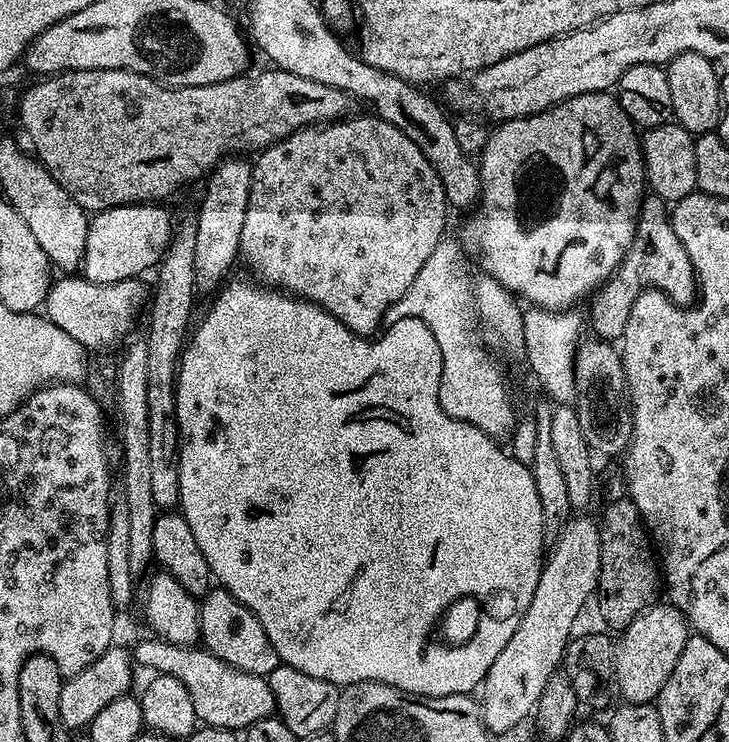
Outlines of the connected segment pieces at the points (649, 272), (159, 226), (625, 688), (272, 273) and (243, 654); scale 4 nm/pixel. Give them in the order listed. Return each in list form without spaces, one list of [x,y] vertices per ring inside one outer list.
[[[655,194],[645,195],[640,202],[640,213],[636,216],[636,233],[630,242],[624,261],[612,272],[605,284],[600,285],[591,297],[590,328],[599,339],[616,342],[623,337],[626,318],[643,292],[655,290],[665,292],[674,304],[688,306],[697,299],[696,271],[686,254],[686,246],[678,242],[670,215],[669,201]]]
[[[141,202],[139,204],[117,204],[105,207],[104,212],[93,215],[86,230],[86,248],[82,263],[82,276],[92,283],[112,284],[122,282],[123,279],[137,279],[143,277],[147,268],[155,269],[164,259],[164,252],[172,240],[174,216],[166,209],[160,208],[156,202]]]
[[[656,602],[645,608],[615,641],[614,688],[619,695],[620,692],[624,695],[623,699],[629,704],[655,701],[662,686],[666,686],[666,678],[674,674],[674,666],[678,666],[678,658],[682,658],[682,650],[688,641],[690,625],[687,618],[671,602],[663,603]]]
[[[356,115],[334,120],[323,126],[299,128],[294,134],[270,145],[257,155],[260,157],[252,164],[250,198],[246,206],[246,216],[242,221],[238,256],[241,261],[248,263],[249,270],[253,272],[251,275],[261,285],[289,293],[301,300],[309,300],[311,304],[316,304],[338,322],[342,322],[342,326],[346,326],[354,334],[371,337],[381,327],[380,319],[383,321],[391,308],[406,294],[406,290],[410,290],[414,278],[418,278],[418,270],[426,266],[426,258],[430,258],[430,254],[434,254],[434,250],[440,245],[445,235],[444,227],[448,224],[450,205],[444,193],[442,178],[438,178],[434,166],[426,158],[426,154],[418,150],[413,140],[406,138],[406,134],[398,130],[398,126],[386,122],[380,116]]]
[[[219,586],[213,587],[199,601],[200,605],[200,640],[203,647],[213,652],[222,662],[234,666],[238,670],[246,670],[246,674],[268,677],[280,664],[278,650],[266,638],[266,630],[262,630],[262,622],[254,618],[234,594]]]

